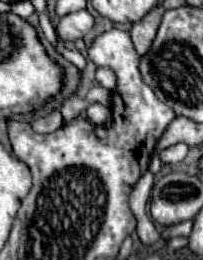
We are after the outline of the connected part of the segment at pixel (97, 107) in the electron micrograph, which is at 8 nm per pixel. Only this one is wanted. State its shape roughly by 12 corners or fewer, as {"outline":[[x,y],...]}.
{"outline":[[101,103],[87,107],[87,117],[95,125],[107,125],[109,107]]}

